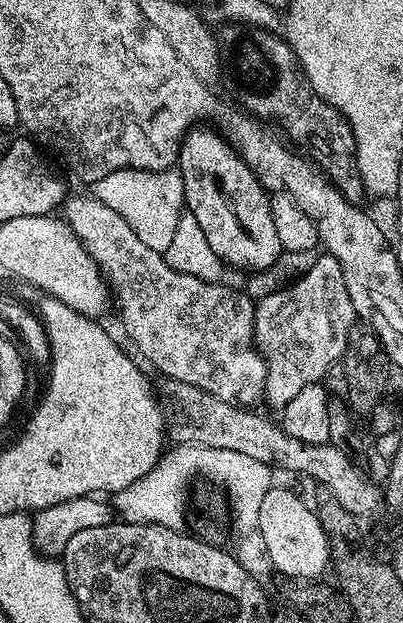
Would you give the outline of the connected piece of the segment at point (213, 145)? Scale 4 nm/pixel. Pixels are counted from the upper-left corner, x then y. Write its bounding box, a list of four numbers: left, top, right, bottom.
[176,126,283,272]

